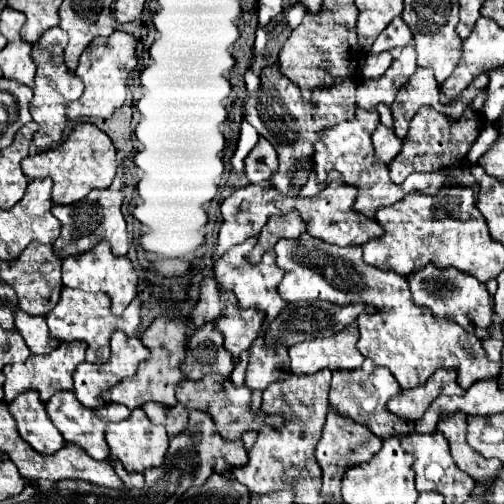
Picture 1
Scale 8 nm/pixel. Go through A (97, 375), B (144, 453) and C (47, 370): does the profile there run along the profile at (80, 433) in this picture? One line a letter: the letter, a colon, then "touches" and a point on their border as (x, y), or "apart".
A: touches (84, 405)
B: touches (104, 433)
C: touches (59, 391)

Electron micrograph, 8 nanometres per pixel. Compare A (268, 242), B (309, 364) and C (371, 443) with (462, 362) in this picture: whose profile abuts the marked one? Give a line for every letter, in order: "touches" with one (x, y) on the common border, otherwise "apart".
A: touches (287, 238)
B: touches (357, 342)
C: apart

